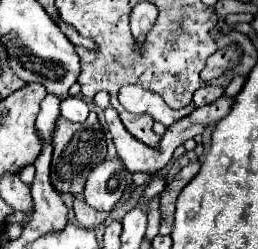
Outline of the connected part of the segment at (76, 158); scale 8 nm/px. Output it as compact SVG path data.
M91 112L89 118L83 124L73 124L69 120L63 120L63 116L57 120L55 134L53 134L53 162L51 162L51 182L55 190L69 192L69 194L81 194L83 184L87 182L87 176L95 164L101 164L107 156L107 144L103 128L97 120L97 114Z

